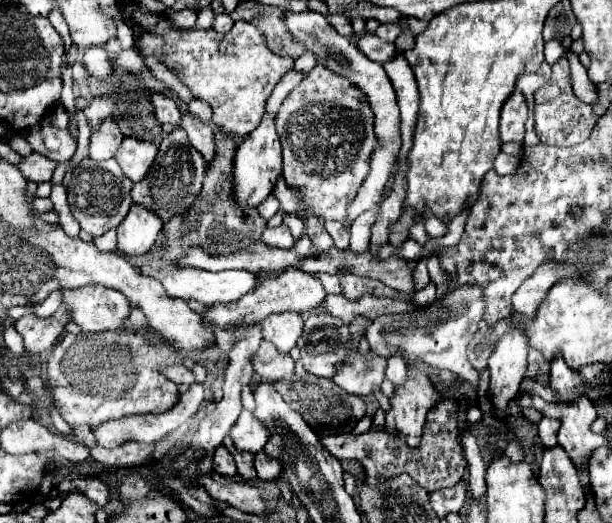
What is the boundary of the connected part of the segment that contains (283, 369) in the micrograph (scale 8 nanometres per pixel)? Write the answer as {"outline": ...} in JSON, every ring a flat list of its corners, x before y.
{"outline":[[261,343,255,359,251,361,253,369,263,379,289,379,293,375,293,359,289,355,279,355,271,343]]}

